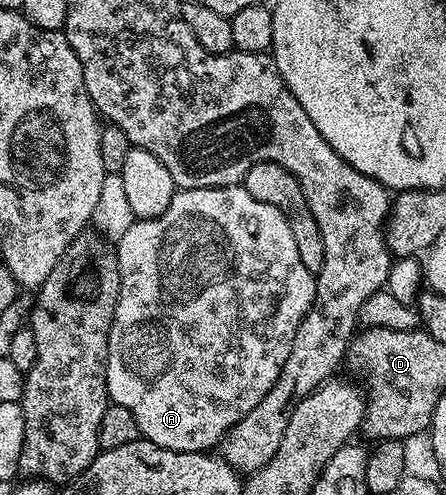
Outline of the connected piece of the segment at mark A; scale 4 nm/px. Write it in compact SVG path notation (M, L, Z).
M242 186L225 188L185 188L176 191L173 202L157 218L136 220L125 230L125 234L117 241L119 254L119 297L115 307L115 317L109 330L109 346L107 347L107 394L110 403L125 406L129 414L137 420L140 437L165 450L178 452L206 452L214 449L227 431L277 382L281 370L285 366L285 358L289 358L289 350L293 350L293 338L297 334L297 326L305 318L315 300L316 273L310 272L301 262L301 254L297 254L297 242L293 242L293 230L289 230L289 222L273 206L265 202L257 202L253 194Z

